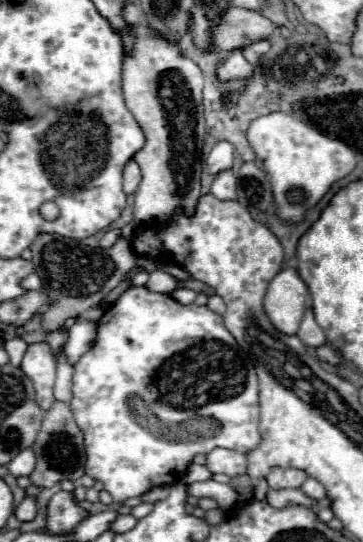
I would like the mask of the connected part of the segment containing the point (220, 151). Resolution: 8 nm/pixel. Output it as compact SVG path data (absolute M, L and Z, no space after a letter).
M217 142L213 146L209 158L207 158L207 170L213 176L217 176L223 170L231 170L231 166L233 166L233 152L235 152L233 144L229 144L229 142Z

